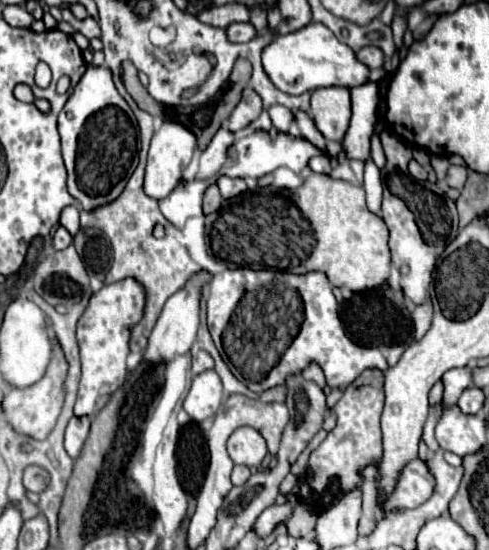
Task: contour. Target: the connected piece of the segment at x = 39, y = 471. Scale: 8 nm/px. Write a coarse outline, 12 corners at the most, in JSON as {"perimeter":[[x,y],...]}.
{"perimeter":[[39,466],[25,468],[23,486],[43,492],[47,472]]}

